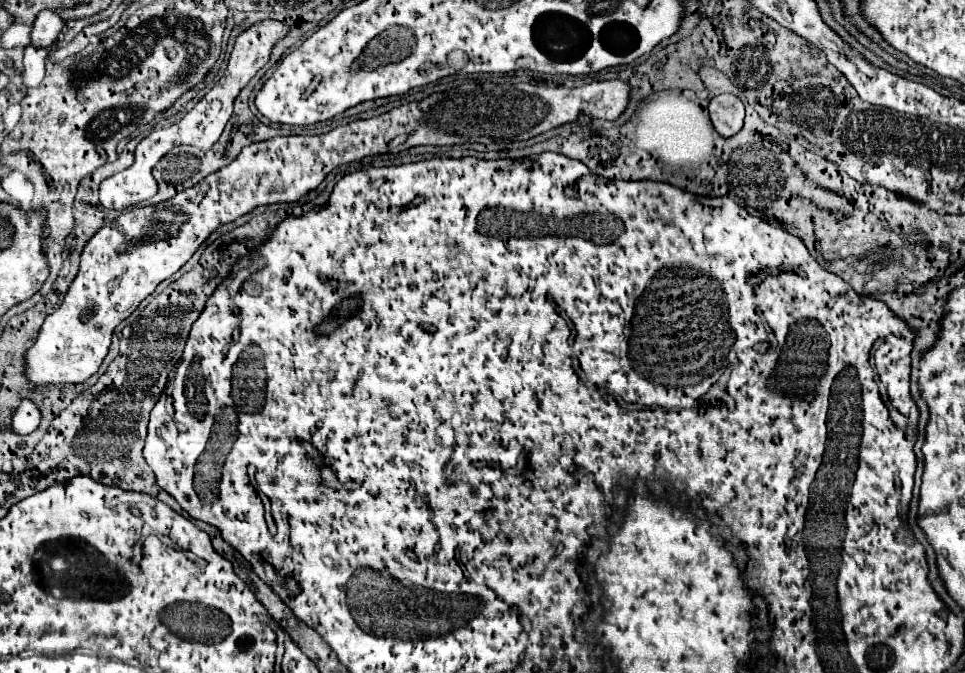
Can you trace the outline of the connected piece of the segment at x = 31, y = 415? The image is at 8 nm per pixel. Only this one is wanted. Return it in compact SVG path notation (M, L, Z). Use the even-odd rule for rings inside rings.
M24 400L18 408L16 408L16 412L14 412L14 418L12 418L12 430L16 432L16 434L30 434L30 432L34 432L36 428L38 428L38 424L40 424L40 410L32 404L32 402L28 402L28 400Z

